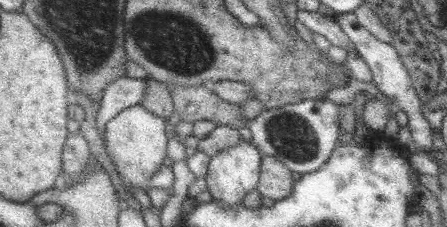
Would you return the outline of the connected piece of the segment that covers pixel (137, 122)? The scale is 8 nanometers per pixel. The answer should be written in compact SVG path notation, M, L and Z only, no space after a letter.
M141 104L127 108L105 126L105 147L111 162L115 165L125 189L131 194L132 188L145 190L149 178L162 166L162 158L167 154L164 120L148 111Z

